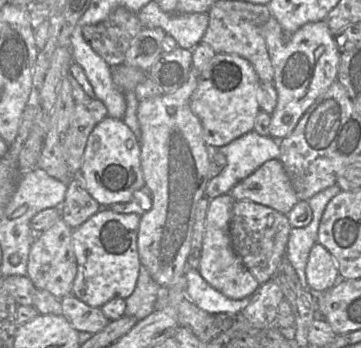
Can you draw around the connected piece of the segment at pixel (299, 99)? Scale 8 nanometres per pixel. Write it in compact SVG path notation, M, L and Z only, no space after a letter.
M271 16L265 26L265 42L274 68L273 82L277 91L277 105L272 112L269 132L272 138L281 140L292 133L307 109L337 80L341 52L324 20L304 24L286 41L278 20Z

